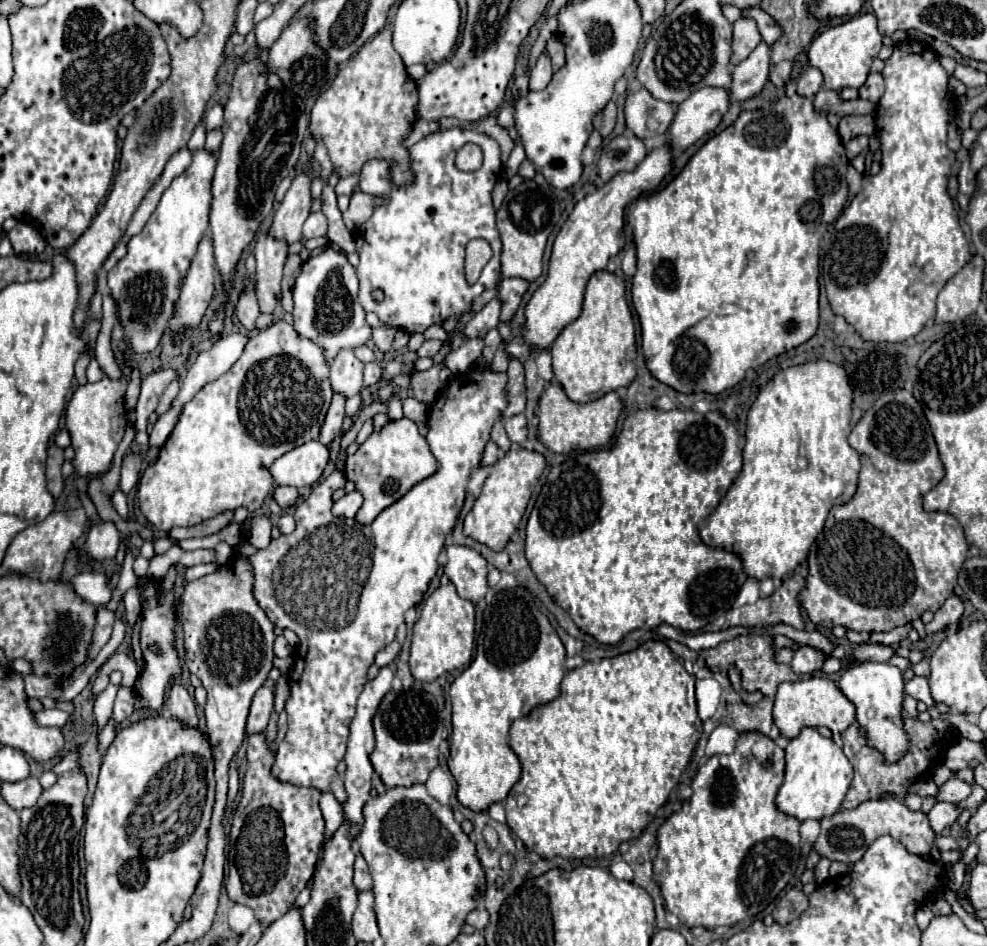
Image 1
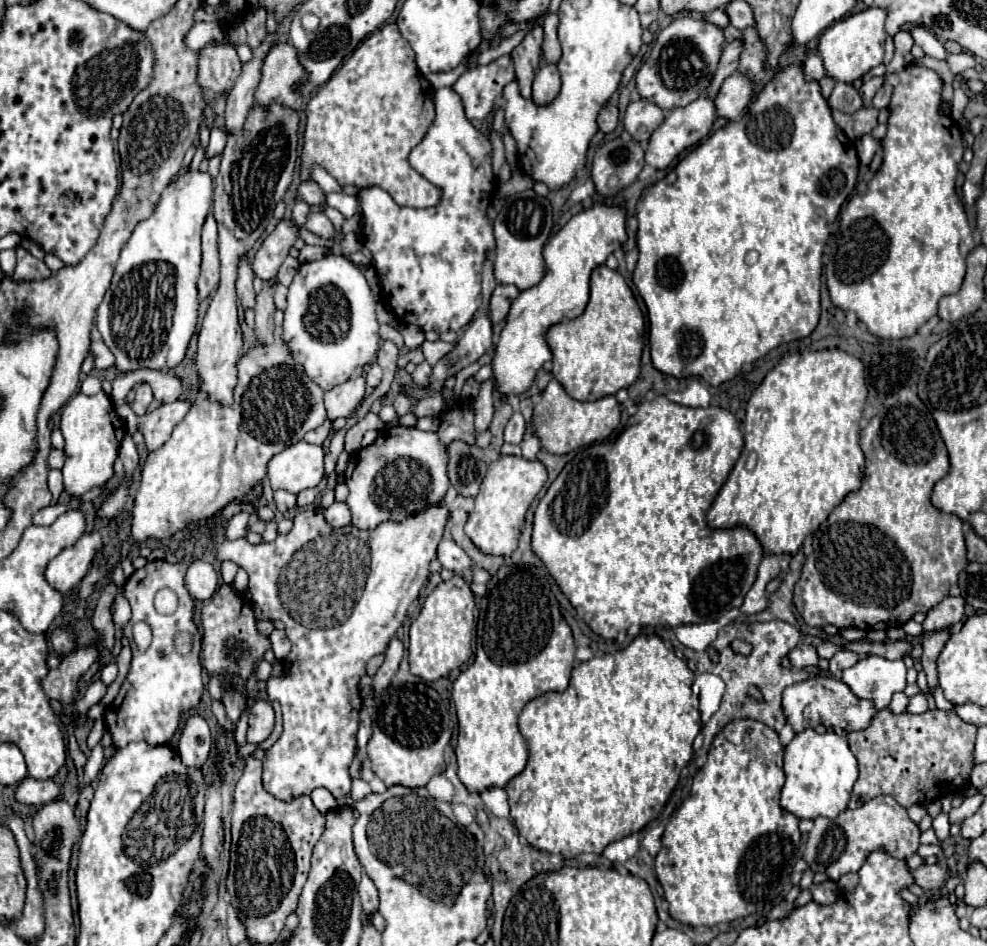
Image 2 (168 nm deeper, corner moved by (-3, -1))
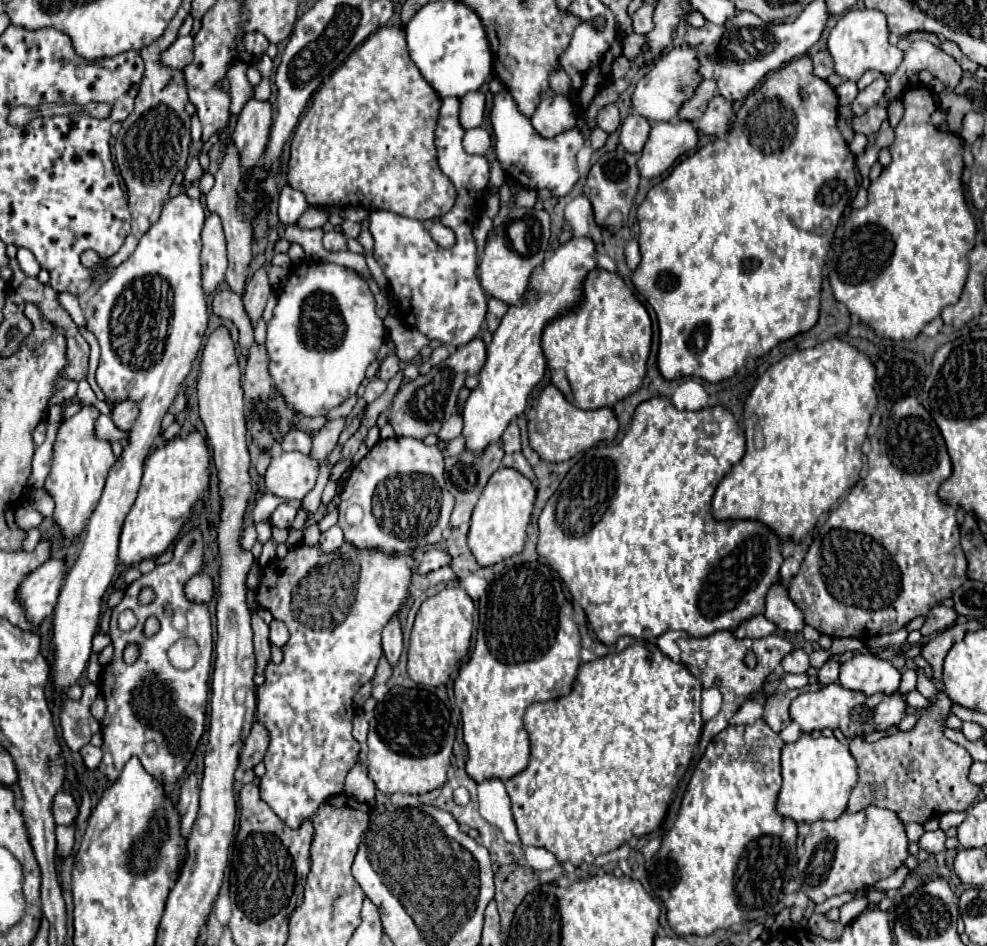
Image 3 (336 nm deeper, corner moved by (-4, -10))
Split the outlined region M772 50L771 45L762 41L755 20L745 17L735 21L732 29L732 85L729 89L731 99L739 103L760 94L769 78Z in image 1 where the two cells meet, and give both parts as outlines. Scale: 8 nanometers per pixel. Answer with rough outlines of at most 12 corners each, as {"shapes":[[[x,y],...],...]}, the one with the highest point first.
{"shapes":[[[755,20],[732,29],[732,65],[748,58],[762,36]],[[762,41],[733,66],[733,102],[762,92],[769,78],[771,45]]]}

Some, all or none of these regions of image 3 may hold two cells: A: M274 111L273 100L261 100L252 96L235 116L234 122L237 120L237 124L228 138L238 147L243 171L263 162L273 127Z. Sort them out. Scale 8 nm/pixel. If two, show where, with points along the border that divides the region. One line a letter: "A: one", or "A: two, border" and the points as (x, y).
A: one

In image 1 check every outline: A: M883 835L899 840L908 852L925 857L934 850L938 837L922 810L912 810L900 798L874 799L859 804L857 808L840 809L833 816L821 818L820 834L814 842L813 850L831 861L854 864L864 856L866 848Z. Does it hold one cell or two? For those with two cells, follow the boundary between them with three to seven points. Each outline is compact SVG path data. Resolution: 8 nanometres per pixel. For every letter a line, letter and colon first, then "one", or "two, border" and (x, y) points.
A: one

